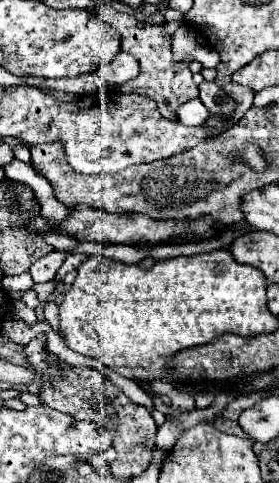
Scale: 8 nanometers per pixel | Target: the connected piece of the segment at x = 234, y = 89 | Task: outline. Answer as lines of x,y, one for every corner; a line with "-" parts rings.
233,82
222,86
222,88
228,96
232,95
231,98
237,102
237,108
235,114
233,114
235,120
227,121
227,124
229,124
229,122
233,124
233,122
238,122
238,120
242,118
245,112
252,106
255,93
251,88

